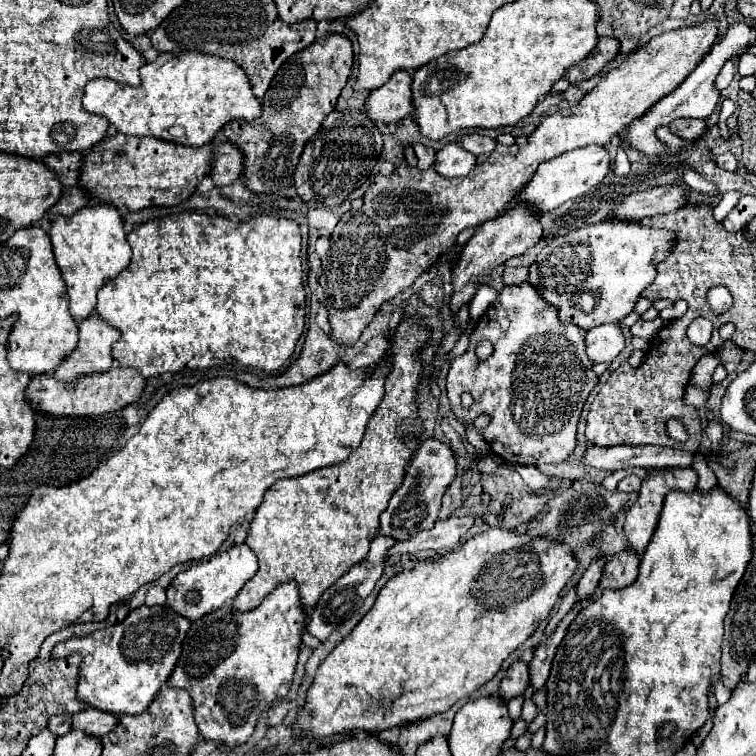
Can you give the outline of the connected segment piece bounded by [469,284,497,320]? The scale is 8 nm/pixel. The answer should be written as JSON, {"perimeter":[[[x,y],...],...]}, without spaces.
{"perimeter":[[[481,284],[479,290],[477,290],[477,294],[475,294],[475,298],[473,298],[473,302],[471,302],[471,308],[469,308],[471,318],[473,320],[479,318],[487,310],[487,306],[493,304],[495,298],[497,298],[497,290],[491,288],[491,286],[487,286],[487,284]]]}

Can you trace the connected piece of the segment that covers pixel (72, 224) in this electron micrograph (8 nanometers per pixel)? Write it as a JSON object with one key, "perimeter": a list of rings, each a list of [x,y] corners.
{"perimeter":[[[93,204],[77,210],[73,216],[59,216],[53,220],[49,238],[53,244],[55,262],[61,270],[67,296],[69,312],[75,322],[89,318],[95,312],[97,290],[123,272],[131,262],[131,246],[123,230],[123,220],[111,204]]]}

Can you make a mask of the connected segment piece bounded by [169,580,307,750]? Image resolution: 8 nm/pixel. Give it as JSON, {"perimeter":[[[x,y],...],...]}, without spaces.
{"perimeter":[[[293,580],[277,586],[271,594],[263,598],[257,608],[249,612],[239,612],[231,604],[225,604],[221,610],[213,610],[205,614],[205,618],[191,622],[191,628],[183,642],[181,658],[169,678],[169,684],[175,688],[183,688],[191,694],[195,702],[195,722],[199,726],[199,734],[205,740],[215,740],[229,750],[245,744],[247,738],[253,734],[259,716],[273,702],[287,696],[299,656],[305,622],[307,614],[301,604],[297,582]]]}

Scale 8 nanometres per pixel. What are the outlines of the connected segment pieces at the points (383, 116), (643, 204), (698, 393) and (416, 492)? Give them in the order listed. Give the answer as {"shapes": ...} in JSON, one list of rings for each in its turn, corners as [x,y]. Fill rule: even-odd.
{"shapes":[[[[399,70],[393,78],[389,78],[389,82],[385,82],[385,86],[371,90],[371,96],[365,100],[365,112],[369,118],[373,118],[373,122],[393,124],[409,116],[413,112],[409,86],[411,74]]],[[[663,186],[645,192],[633,192],[615,206],[615,218],[641,220],[657,214],[671,214],[689,202],[689,192],[683,186]]],[[[689,384],[687,388],[685,388],[685,402],[689,404],[689,406],[695,406],[695,408],[701,408],[701,406],[705,406],[705,402],[707,402],[707,392],[705,390],[699,390],[699,388],[695,388],[693,384]]],[[[427,438],[415,452],[411,464],[407,466],[405,480],[401,488],[393,494],[387,510],[381,514],[381,534],[389,534],[395,540],[409,540],[423,530],[429,530],[437,522],[437,514],[441,508],[441,498],[449,484],[457,476],[457,460],[449,444]]]]}

